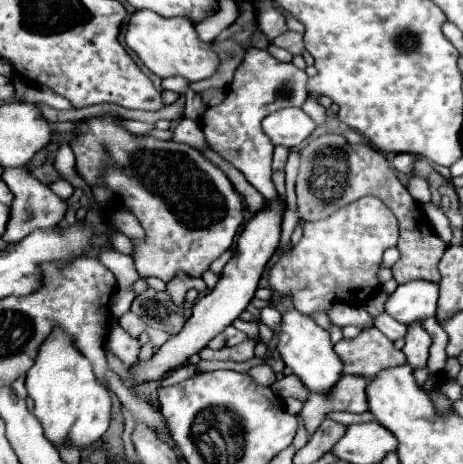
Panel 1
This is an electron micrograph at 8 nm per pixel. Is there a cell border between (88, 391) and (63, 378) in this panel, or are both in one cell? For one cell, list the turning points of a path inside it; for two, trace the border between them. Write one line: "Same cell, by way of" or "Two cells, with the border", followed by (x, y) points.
Same cell, by way of (72, 390)

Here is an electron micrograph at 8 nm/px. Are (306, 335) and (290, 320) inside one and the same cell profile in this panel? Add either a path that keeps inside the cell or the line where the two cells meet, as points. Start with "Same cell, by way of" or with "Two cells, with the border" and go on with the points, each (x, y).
Same cell, by way of (296, 328)

